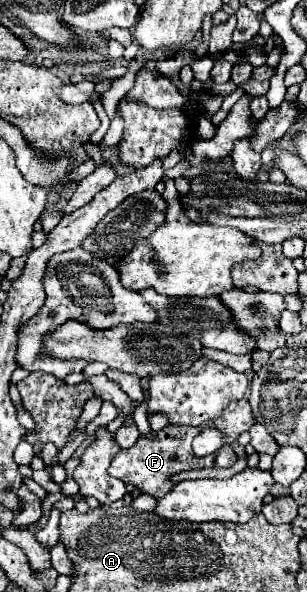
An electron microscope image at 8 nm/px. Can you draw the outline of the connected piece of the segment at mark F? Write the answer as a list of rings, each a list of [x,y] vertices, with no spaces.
[[[166,426],[158,432],[142,434],[132,448],[120,450],[112,458],[108,474],[126,482],[126,484],[134,484],[144,494],[160,498],[160,494],[166,494],[168,490],[172,490],[170,478],[174,474],[196,468],[194,466],[196,456],[192,452],[192,440],[198,432],[200,432],[200,428],[196,428],[196,426]]]

